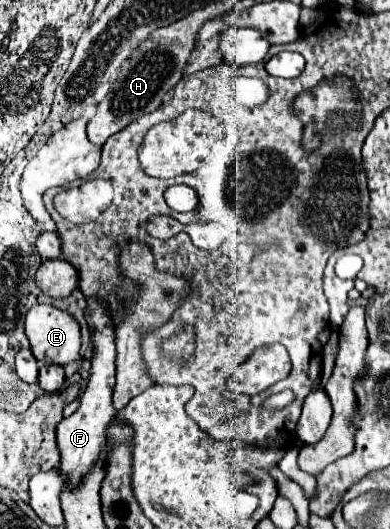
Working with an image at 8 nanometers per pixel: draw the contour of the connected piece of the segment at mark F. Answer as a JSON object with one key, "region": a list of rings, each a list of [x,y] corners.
{"region":[[[88,299],[84,315],[88,319],[88,327],[94,329],[92,333],[94,359],[92,359],[92,369],[90,369],[90,381],[86,385],[84,395],[80,397],[78,411],[58,423],[58,449],[60,449],[58,469],[70,487],[78,487],[82,479],[92,471],[96,461],[100,461],[100,451],[108,439],[104,427],[108,425],[108,419],[112,419],[114,415],[114,407],[112,407],[112,387],[114,387],[114,377],[116,377],[114,329],[96,299]]]}

